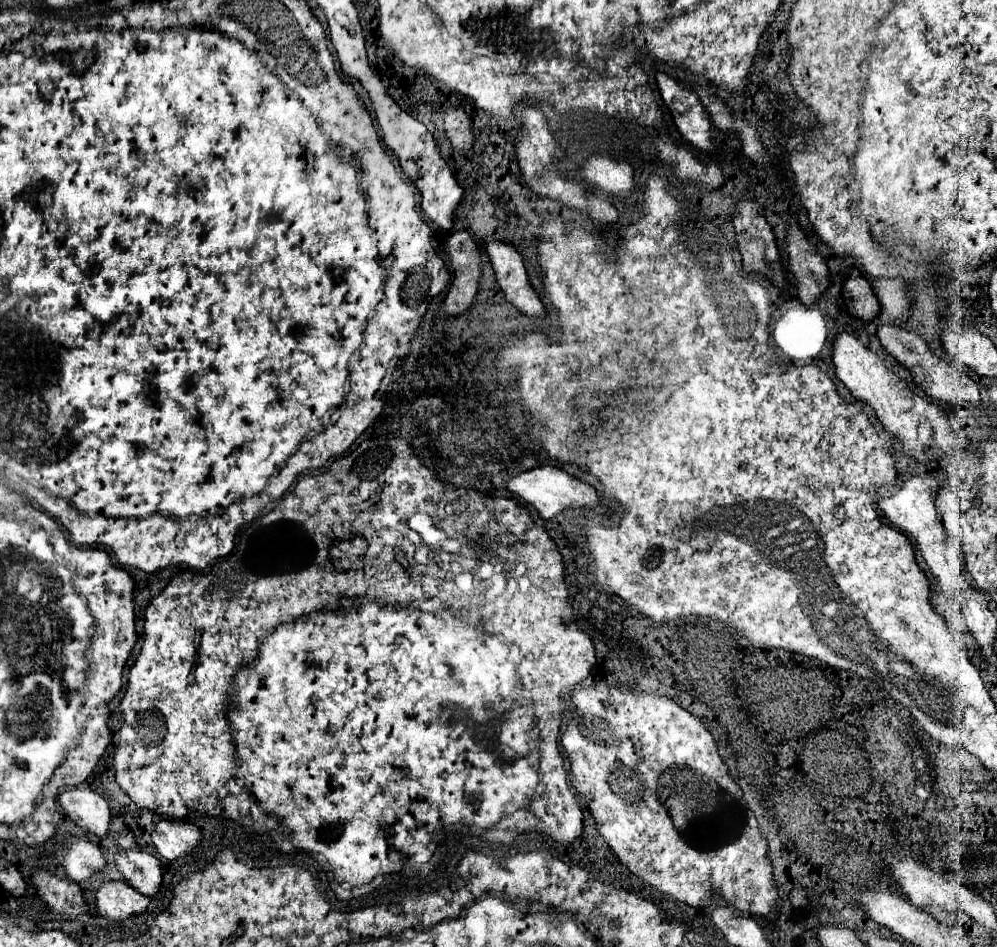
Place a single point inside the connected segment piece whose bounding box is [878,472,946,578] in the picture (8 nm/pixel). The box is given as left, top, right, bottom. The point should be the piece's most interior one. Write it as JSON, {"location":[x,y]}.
{"location":[910,508]}

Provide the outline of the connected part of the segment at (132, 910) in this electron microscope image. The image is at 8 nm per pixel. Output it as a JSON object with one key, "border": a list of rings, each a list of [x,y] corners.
{"border":[[[120,880],[102,882],[94,890],[96,912],[112,920],[122,920],[134,914],[142,914],[148,904],[150,904],[148,896],[142,896],[132,886]]]}

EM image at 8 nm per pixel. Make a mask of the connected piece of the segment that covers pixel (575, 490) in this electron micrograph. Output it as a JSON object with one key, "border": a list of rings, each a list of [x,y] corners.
{"border":[[[540,466],[528,472],[522,472],[518,476],[512,476],[506,480],[506,490],[516,496],[518,500],[522,500],[524,504],[530,504],[538,510],[538,514],[544,520],[550,520],[558,514],[562,514],[568,508],[590,508],[596,514],[606,514],[606,508],[600,504],[598,494],[592,486],[580,482],[578,478],[570,476],[568,472],[556,468],[556,466]]]}

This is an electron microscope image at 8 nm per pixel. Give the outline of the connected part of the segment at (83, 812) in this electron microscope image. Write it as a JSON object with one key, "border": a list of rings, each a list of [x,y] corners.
{"border":[[[68,788],[58,796],[68,818],[98,836],[106,836],[110,828],[110,806],[98,792],[90,788]]]}

